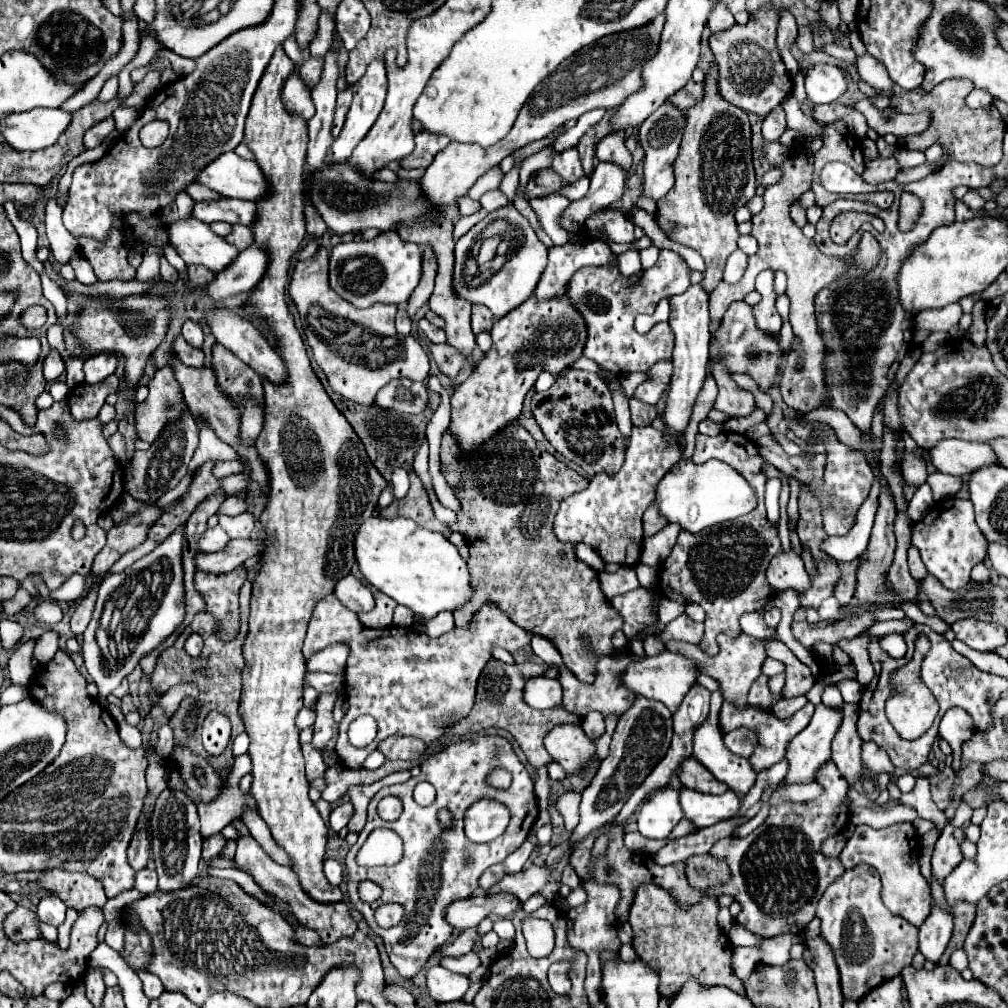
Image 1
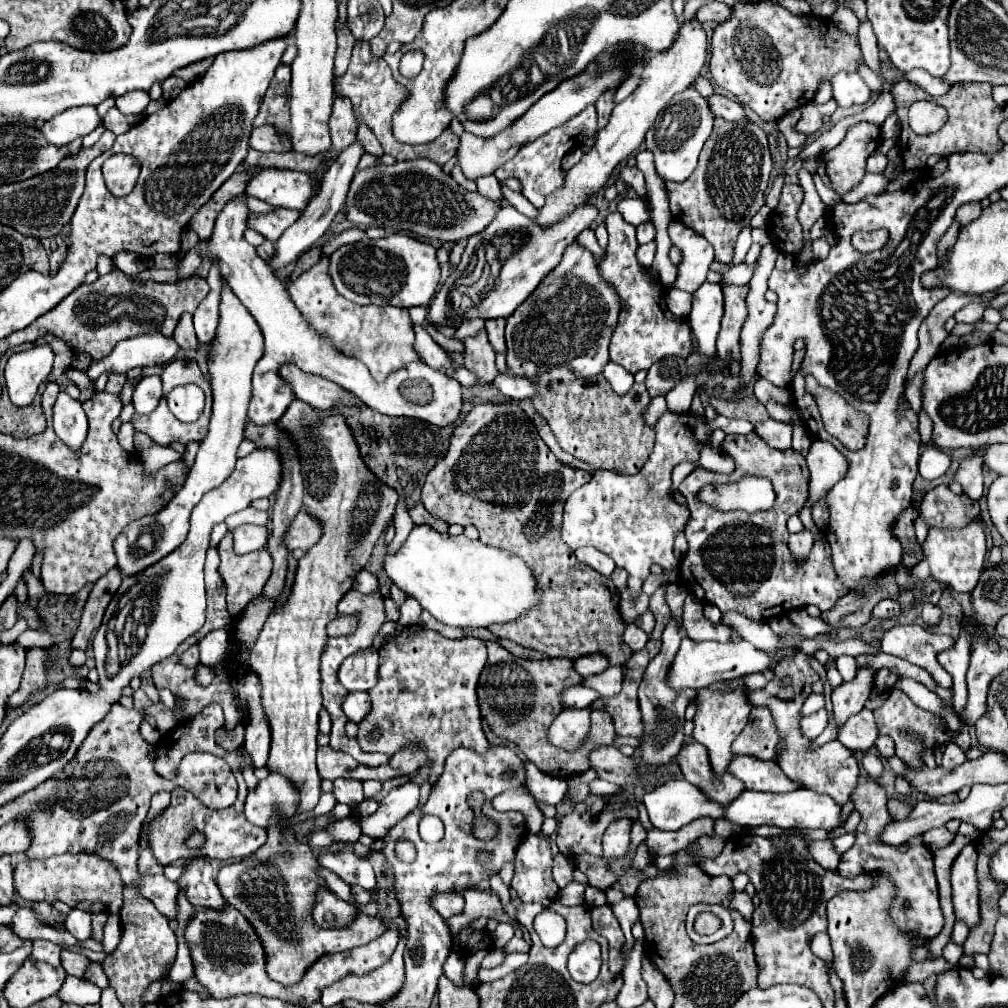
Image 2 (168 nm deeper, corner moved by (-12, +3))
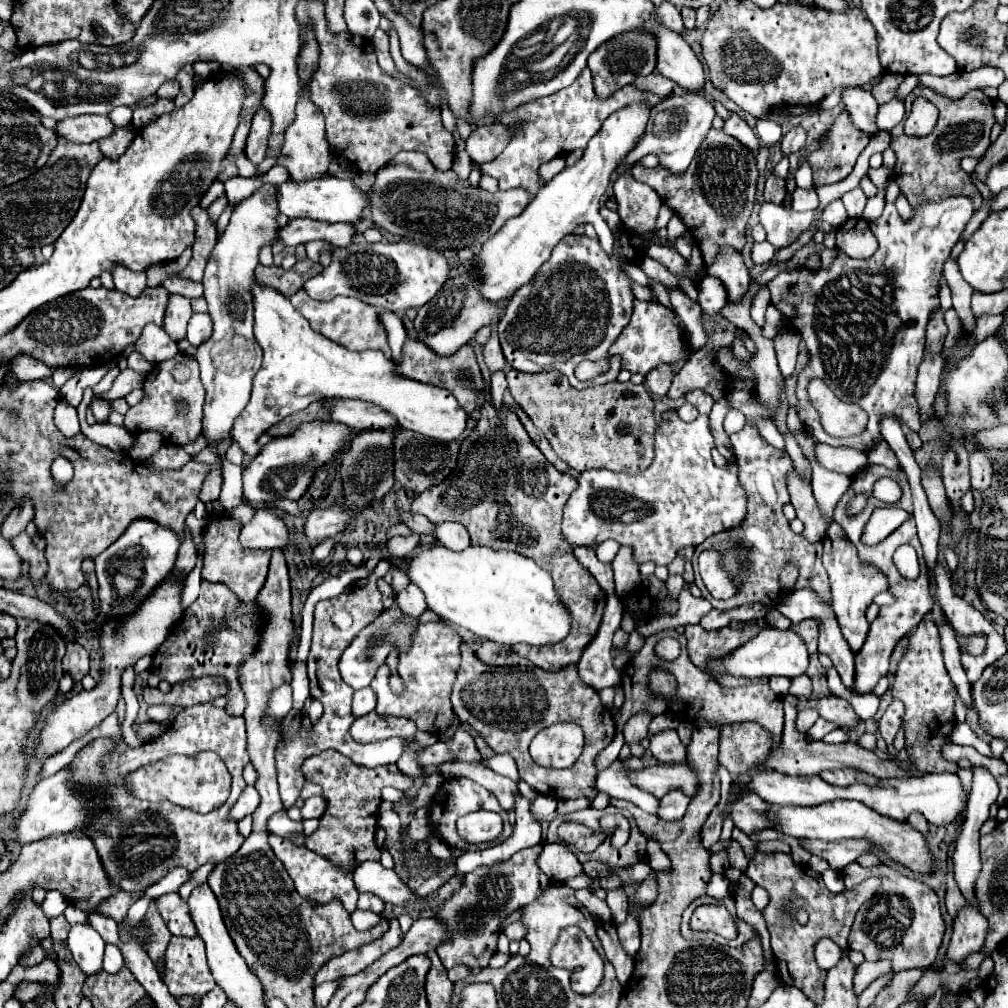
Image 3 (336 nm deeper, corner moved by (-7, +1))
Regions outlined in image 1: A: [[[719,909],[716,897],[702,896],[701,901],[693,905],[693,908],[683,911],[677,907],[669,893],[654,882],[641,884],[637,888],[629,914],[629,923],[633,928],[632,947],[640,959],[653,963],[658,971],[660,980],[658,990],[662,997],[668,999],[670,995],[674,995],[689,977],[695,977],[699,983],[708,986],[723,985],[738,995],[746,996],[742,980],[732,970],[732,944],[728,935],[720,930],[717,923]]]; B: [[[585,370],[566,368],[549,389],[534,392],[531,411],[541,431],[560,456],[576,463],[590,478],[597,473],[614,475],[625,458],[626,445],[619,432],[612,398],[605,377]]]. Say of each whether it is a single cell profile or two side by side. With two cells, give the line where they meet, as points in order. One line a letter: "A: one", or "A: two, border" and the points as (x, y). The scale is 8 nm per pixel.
A: one
B: one

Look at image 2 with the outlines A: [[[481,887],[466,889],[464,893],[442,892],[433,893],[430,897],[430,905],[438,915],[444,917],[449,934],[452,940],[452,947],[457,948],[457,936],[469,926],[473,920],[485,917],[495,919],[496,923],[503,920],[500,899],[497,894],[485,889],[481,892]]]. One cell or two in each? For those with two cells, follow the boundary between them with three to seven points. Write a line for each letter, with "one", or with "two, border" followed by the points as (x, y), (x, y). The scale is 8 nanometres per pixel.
A: two, border (463, 894), (463, 907), (461, 910), (445, 919)

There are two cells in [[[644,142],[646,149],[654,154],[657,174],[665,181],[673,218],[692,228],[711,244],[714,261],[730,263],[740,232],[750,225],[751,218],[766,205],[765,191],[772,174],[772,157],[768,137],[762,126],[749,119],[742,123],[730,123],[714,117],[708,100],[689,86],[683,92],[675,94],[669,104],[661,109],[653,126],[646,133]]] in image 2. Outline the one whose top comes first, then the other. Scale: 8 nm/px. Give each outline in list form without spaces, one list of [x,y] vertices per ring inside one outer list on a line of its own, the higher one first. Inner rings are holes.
[[[689,86],[675,94],[669,104],[661,109],[653,126],[645,136],[645,146],[654,154],[654,164],[660,179],[683,182],[697,167],[700,152],[709,139],[714,126],[714,114],[705,99],[695,88]]]
[[[714,117],[713,130],[700,152],[695,171],[683,182],[665,181],[670,212],[675,220],[683,222],[711,244],[714,261],[730,263],[740,232],[766,205],[765,191],[771,174],[772,157],[762,126],[749,119],[730,123]]]

